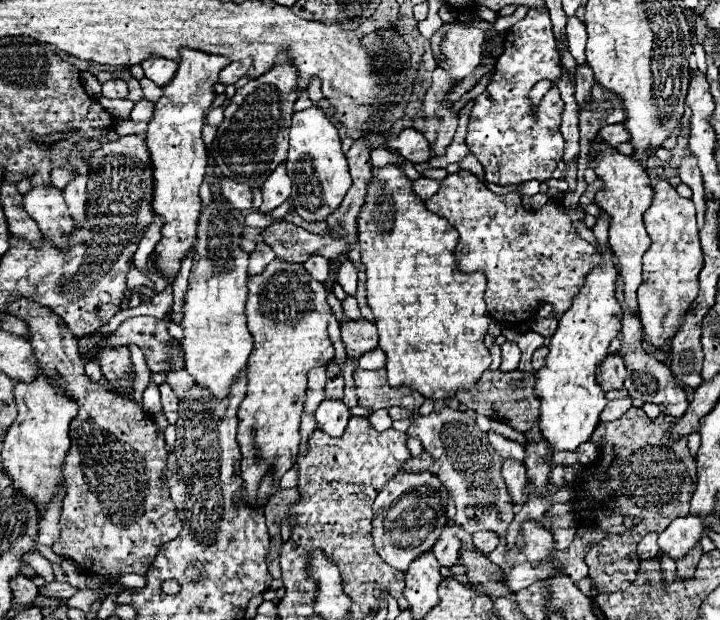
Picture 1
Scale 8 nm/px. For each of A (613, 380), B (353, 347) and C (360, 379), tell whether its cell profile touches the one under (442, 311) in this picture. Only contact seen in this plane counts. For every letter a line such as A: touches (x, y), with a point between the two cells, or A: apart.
A: apart
B: touches (377, 334)
C: touches (402, 385)

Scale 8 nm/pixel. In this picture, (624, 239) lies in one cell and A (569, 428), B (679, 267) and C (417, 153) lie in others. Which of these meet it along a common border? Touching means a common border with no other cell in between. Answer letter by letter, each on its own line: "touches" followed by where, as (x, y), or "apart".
A: touches (608, 226)
B: touches (646, 250)
C: apart

